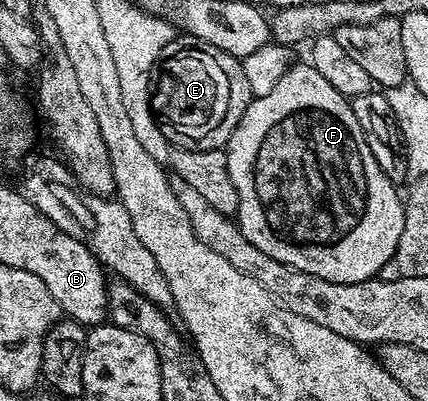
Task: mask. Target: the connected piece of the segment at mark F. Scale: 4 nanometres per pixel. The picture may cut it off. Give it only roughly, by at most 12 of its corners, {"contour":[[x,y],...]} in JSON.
{"contour":[[309,62],[224,148],[244,237],[375,278],[406,208]]}

